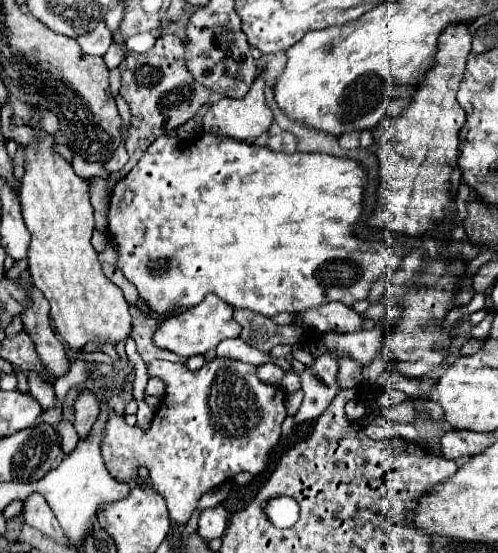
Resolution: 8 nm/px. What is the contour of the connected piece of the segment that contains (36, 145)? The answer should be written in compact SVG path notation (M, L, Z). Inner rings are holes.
M29 105L29 107L31 107L31 121L29 121L27 125L35 131L35 137L33 137L33 141L27 143L27 147L25 147L25 175L23 175L21 185L19 185L19 205L21 205L23 221L25 221L27 229L29 229L29 233L31 233L31 245L29 245L29 253L27 253L27 269L29 269L29 273L31 273L31 281L33 281L33 285L45 295L45 299L49 301L49 305L51 305L51 319L53 319L53 323L55 323L57 333L59 333L61 339L67 343L67 347L71 347L71 349L75 349L75 351L83 351L83 347L85 347L87 343L95 343L95 345L117 345L117 343L125 343L125 339L131 337L131 315L129 315L129 305L127 305L127 301L123 299L121 289L119 289L117 285L113 285L113 283L103 275L101 263L99 263L97 253L95 253L95 249L93 249L93 245L91 245L91 233L93 233L93 207L91 207L91 203L89 203L87 181L81 179L79 175L75 175L71 163L65 161L65 157L61 157L61 155L55 151L55 143L57 143L55 137L49 135L49 133L45 133L45 131L41 129L41 113L39 113L39 107L37 107L37 105Z

